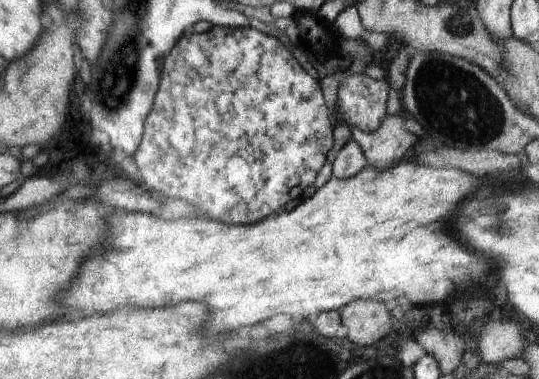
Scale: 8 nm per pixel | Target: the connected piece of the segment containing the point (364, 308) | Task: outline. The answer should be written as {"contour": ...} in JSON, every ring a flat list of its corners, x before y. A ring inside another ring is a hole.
{"contour":[[350,302,340,310,342,324,346,328,346,338,356,346,370,346,382,340,392,330,392,315,390,310,380,302]]}

